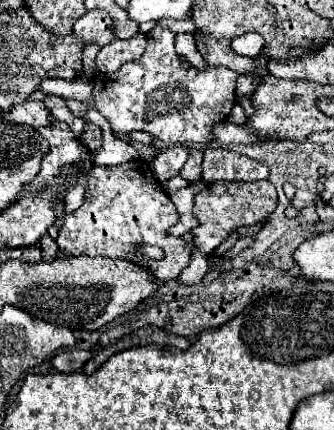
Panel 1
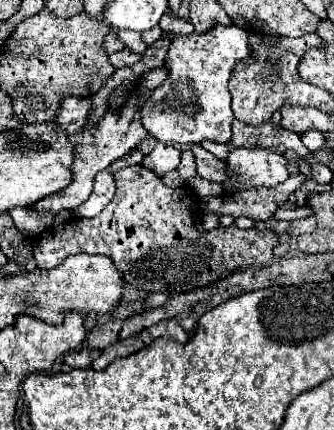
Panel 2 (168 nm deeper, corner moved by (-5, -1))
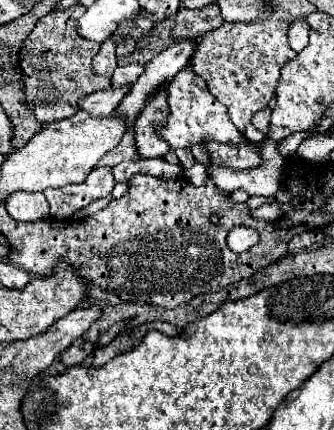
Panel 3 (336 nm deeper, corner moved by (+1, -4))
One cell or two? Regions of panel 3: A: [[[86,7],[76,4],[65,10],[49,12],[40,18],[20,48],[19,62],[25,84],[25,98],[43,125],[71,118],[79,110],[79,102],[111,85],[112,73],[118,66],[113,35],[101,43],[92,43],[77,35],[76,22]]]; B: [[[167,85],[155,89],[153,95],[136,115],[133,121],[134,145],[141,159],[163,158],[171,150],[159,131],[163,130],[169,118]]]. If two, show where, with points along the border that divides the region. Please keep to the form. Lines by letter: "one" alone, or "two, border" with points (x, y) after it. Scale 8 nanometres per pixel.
A: two, border (101, 43), (91, 60), (91, 69), (98, 75), (110, 78)
B: one

